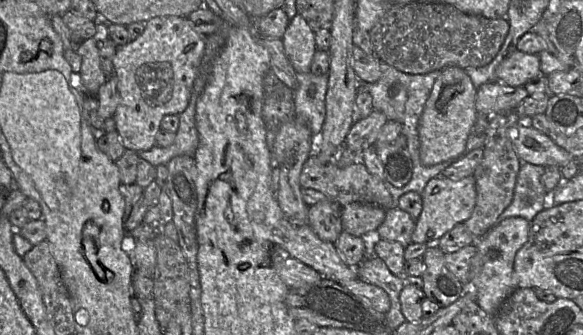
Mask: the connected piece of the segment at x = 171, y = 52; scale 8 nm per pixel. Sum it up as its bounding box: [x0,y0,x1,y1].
[112,17,205,152]

